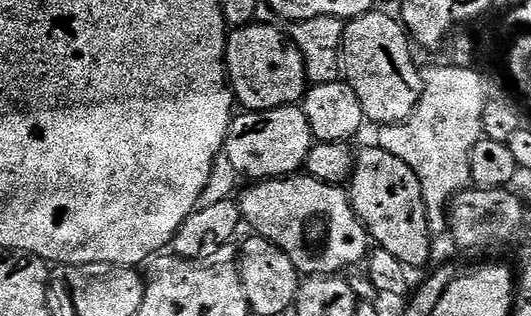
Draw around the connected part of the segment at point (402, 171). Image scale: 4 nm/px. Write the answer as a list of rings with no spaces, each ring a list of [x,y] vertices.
[[[371,146],[359,151],[354,158],[354,171],[348,181],[348,195],[354,212],[366,228],[371,241],[377,247],[388,250],[388,254],[400,258],[407,269],[425,269],[430,260],[430,219],[426,213],[424,190],[420,178],[396,154]]]

